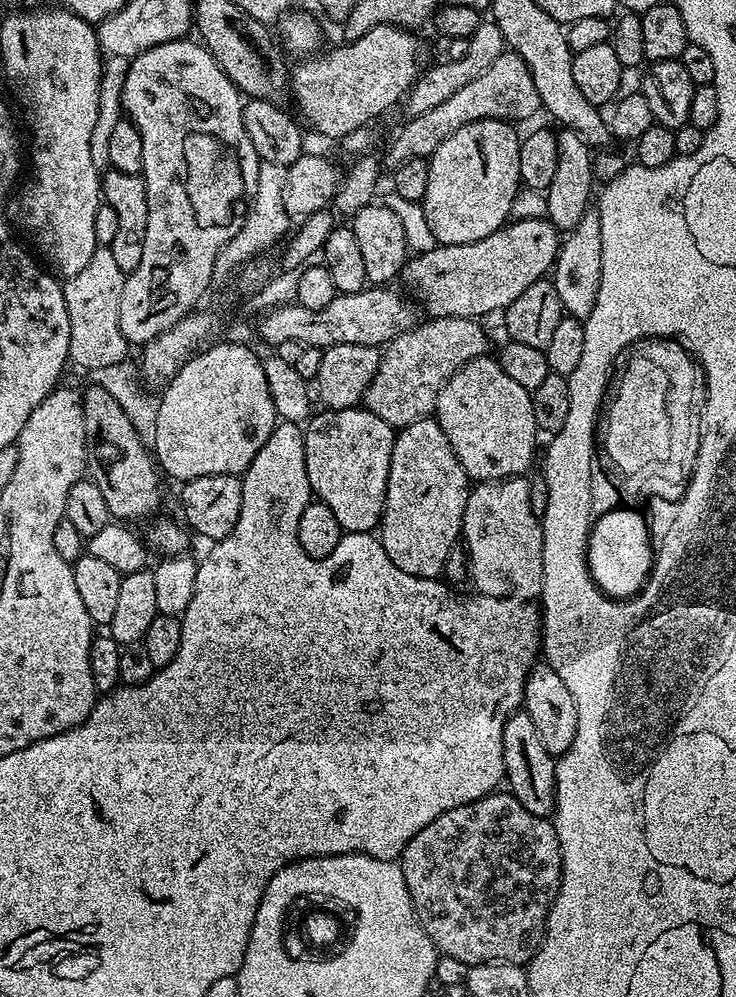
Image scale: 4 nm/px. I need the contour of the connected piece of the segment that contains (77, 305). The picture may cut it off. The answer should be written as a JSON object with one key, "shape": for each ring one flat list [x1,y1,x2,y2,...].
{"shape":[[97,247,94,258,80,273,63,281,66,310,70,314,68,359,89,373,129,359,130,345,118,323,119,303,126,273,119,269,110,248]]}

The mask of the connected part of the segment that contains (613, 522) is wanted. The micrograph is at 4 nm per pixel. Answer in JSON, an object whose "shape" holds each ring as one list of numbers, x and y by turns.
{"shape":[[626,508,599,515,588,536,587,560,592,580,605,595,619,600,634,596,647,583,652,569,651,529,647,519]]}

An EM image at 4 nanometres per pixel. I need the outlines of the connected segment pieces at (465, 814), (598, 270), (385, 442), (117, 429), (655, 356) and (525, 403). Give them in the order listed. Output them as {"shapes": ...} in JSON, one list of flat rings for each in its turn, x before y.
{"shapes":[[[497,790,490,796,483,796,481,800,475,800,472,804,454,806,454,810,446,810,446,814,438,814,438,818,434,818,434,822,430,822,430,826,422,826,422,830,418,830,418,834,414,834,414,838,410,838,410,842,402,850,398,863,402,870,402,878,406,878,406,890,410,890,410,902,414,906,418,922,424,933,432,939,437,953,450,958,458,958,458,962,469,966,495,963,524,966,534,958,541,942,544,941,548,911,558,894,558,886,562,878,560,843,556,825,551,819,530,814,530,810,526,810,526,806,522,806,522,802,518,802,518,798,514,798,507,791]],[[589,210,563,237,560,253,552,266,550,279,554,290,558,290,558,298,562,302,565,313,575,320,588,319,590,310,594,310,594,302,598,302,598,286,604,277,604,221,599,211]],[[363,406,320,410,307,421,304,457,312,496,334,510,334,518,338,518,345,533,379,529,395,441,396,432,392,427]],[[89,383,88,386,82,392,82,414,91,479,95,480,98,490,102,490,102,498,106,498,109,517,120,522,147,521,157,515,156,507,160,504,162,476,153,453,135,432,130,418,114,395,96,383]],[[649,338,640,340,633,344,619,357,614,368,614,375,610,380,610,387,606,392,606,399,601,407,598,417,598,448,608,459,612,467,612,476,616,479,616,488,624,496,633,496,636,500,651,502,661,495,660,492,660,444,664,444,664,492,663,499,679,500,684,491,688,488,688,482,692,478,692,471,696,465,696,459,700,453,700,434,702,431,702,417,704,415,704,400,708,396,708,381,704,379,704,370,694,359,693,353,683,343,675,344,677,341,672,338]],[[485,354,474,358,466,366,462,366,442,386,436,399,434,419,442,426,442,434,446,434,446,442,454,450,462,470,466,470,469,481,510,480,525,475,524,471,532,464,532,455,536,452,536,436,538,429,534,422,534,406,532,394,513,382,502,370,499,359]]]}

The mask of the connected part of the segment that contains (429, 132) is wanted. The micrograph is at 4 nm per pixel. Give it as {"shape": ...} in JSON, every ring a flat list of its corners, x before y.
{"shape":[[505,50,498,58,498,62,494,62,494,66,490,66,490,70,486,70,486,74,478,74,478,78,474,78,474,82,466,82,466,86,462,86,460,90,450,94,450,98,446,98,438,106,434,106,434,110,426,110,426,114,405,119,406,122,401,126,400,133,393,138,388,153,383,153,382,160,387,167,389,164,389,169,395,170,406,160,431,158,434,150,438,150,438,146,442,146,442,142,446,138,450,138,450,134,454,134,454,130,462,130,462,126,466,126,470,122,479,120,517,122,516,120,528,120,535,112,539,113,540,111,538,89,534,86,534,78,530,78,530,70,526,66,526,62,522,62,522,58,516,52]]}

